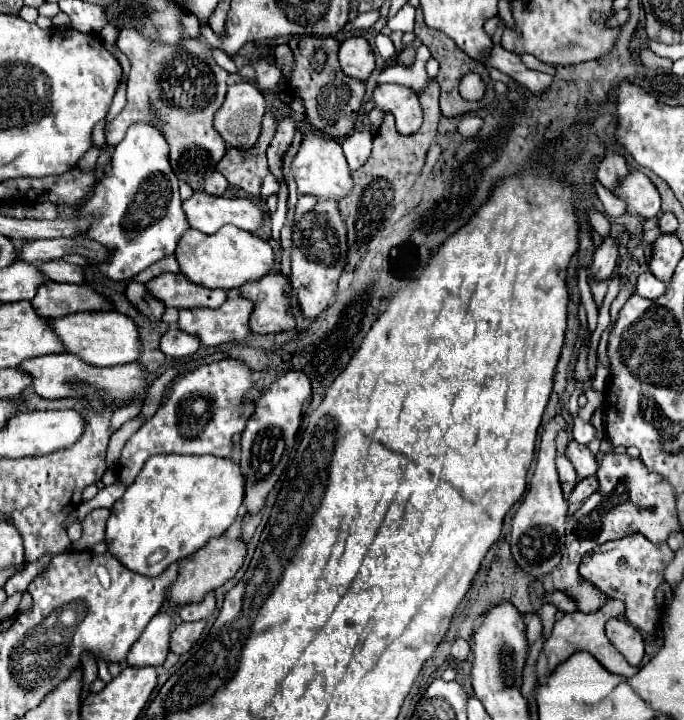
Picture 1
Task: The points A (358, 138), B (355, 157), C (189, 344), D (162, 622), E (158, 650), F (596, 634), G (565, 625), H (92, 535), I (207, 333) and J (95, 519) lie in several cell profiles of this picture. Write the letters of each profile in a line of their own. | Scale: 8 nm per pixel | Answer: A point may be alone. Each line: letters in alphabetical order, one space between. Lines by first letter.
A B
C
D E
F G
H J
I

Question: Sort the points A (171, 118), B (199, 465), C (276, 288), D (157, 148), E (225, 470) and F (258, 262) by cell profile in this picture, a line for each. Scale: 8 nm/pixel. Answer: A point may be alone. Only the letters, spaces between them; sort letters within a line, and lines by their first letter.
A
B E
C
D
F

